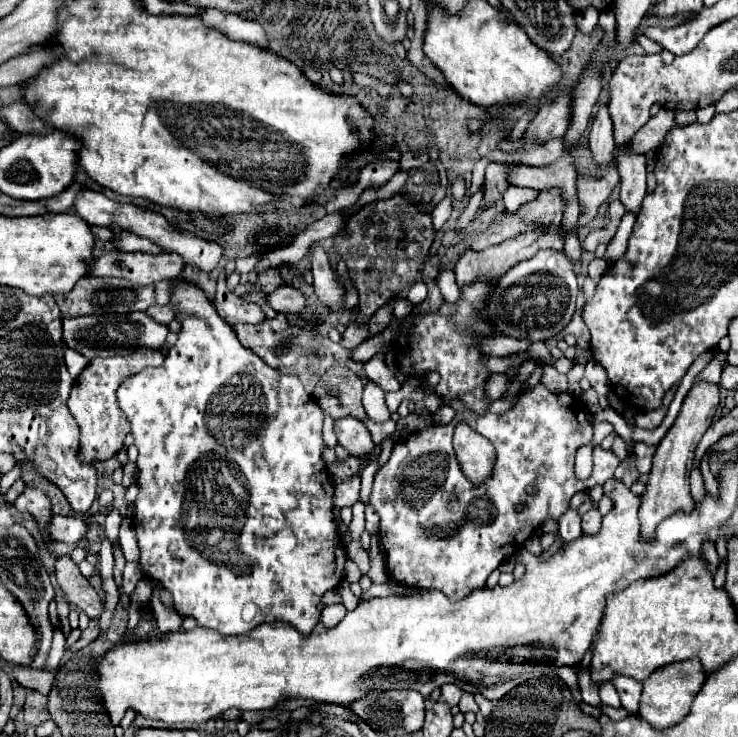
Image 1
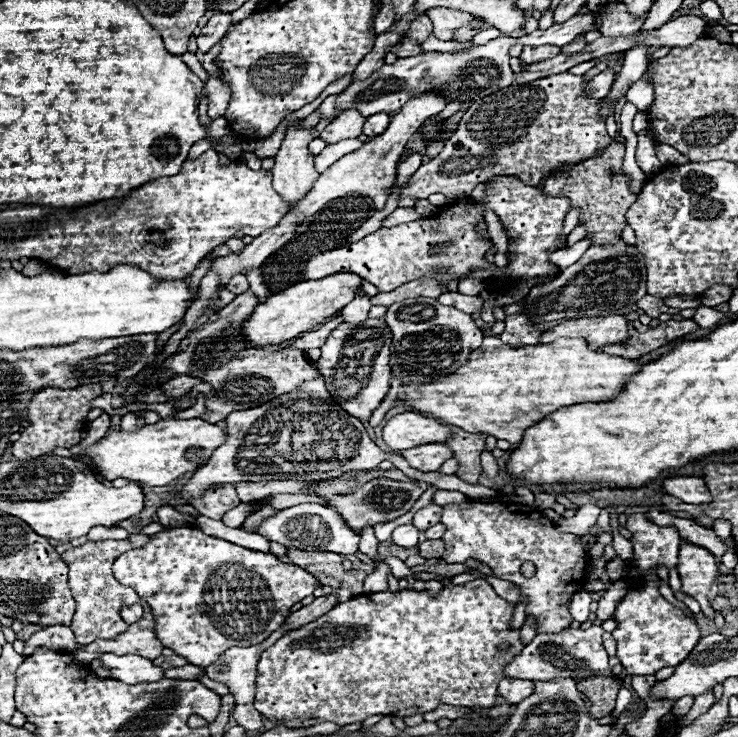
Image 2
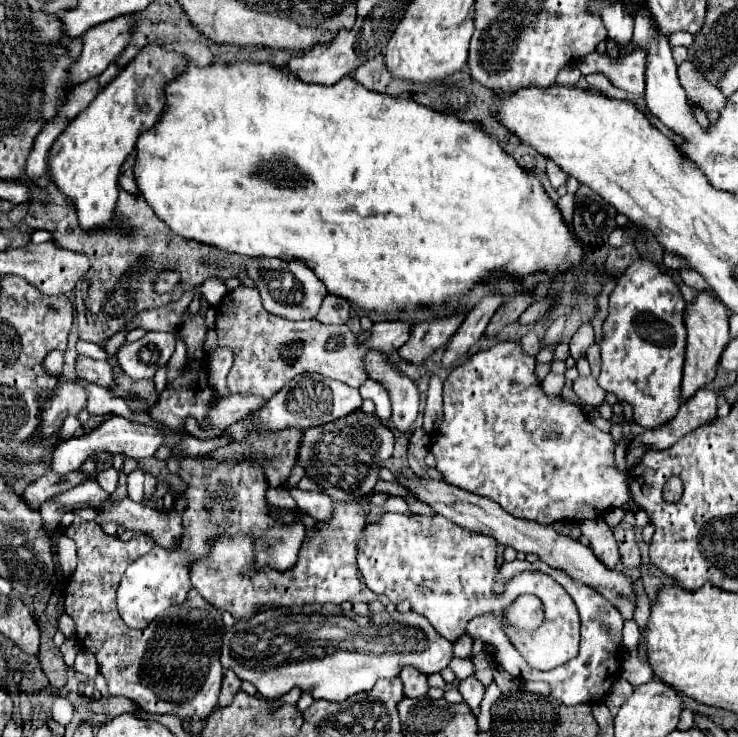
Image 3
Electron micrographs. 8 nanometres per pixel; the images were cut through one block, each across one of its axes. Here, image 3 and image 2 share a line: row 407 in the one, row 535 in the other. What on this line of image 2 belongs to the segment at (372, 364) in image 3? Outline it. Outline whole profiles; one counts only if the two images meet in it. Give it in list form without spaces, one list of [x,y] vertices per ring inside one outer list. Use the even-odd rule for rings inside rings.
[[[412,524],[398,526],[392,532],[392,540],[394,540],[394,544],[398,544],[402,548],[414,548],[414,546],[418,546],[418,528],[414,528]]]

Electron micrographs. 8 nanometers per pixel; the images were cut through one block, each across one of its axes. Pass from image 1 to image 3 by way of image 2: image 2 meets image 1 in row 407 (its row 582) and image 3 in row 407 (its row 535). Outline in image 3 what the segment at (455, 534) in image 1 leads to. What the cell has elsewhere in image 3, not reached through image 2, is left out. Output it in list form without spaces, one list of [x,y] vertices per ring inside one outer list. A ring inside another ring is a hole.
[[[498,342],[450,372],[444,380],[444,420],[432,436],[436,470],[444,474],[448,484],[486,496],[512,516],[538,520],[540,524],[598,518],[608,508],[626,504],[630,500],[626,474],[614,470],[612,436],[598,430],[576,406],[566,404],[560,396],[546,396],[534,376],[534,364],[536,360],[526,356],[518,342]]]

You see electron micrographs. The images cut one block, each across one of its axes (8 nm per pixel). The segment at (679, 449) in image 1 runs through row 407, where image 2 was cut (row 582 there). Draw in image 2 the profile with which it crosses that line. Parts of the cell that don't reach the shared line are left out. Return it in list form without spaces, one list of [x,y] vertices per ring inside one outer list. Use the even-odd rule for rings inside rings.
[[[690,542],[680,544],[680,562],[678,562],[678,574],[682,580],[682,592],[696,598],[702,606],[702,612],[706,618],[714,618],[714,610],[710,608],[710,602],[716,598],[716,578],[718,578],[718,564],[714,554],[706,552],[706,548],[700,548]]]

